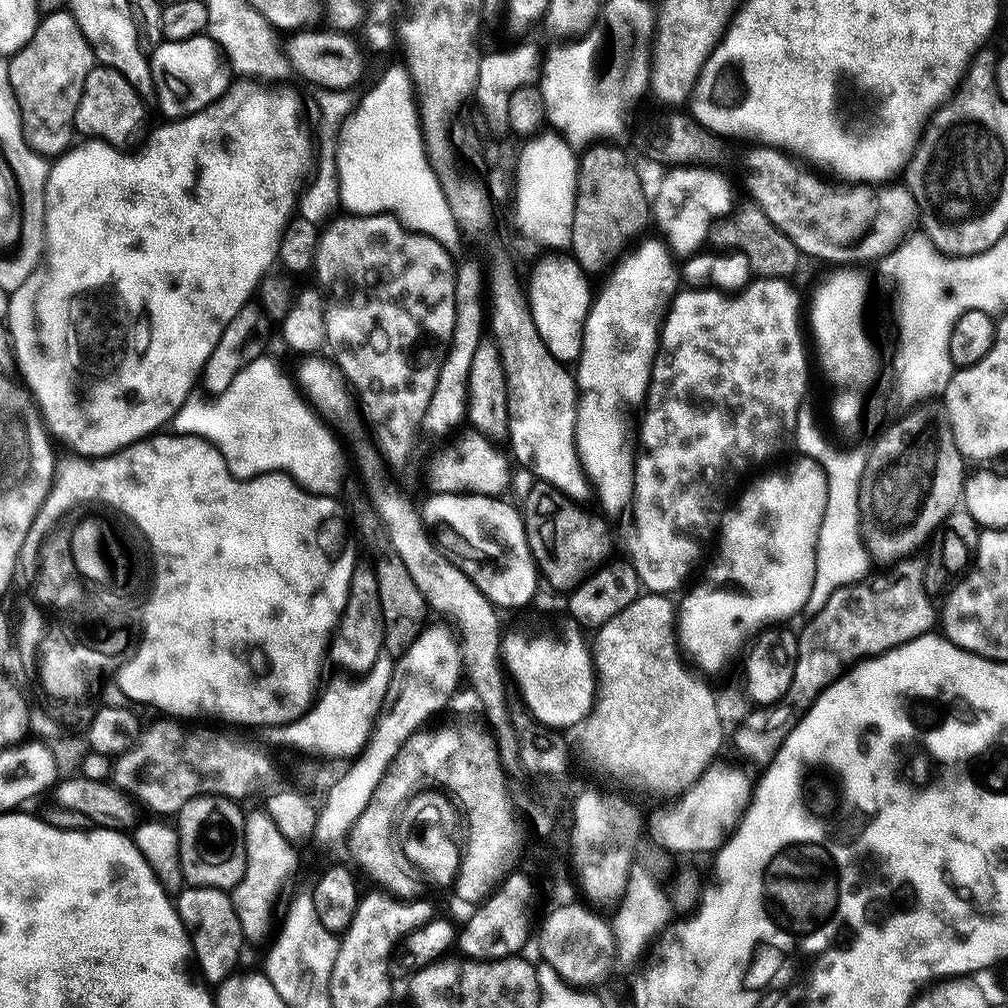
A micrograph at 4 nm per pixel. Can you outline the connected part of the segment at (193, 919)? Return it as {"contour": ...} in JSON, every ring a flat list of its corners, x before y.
{"contour":[[185,886,180,889,174,903,176,913,180,915,184,929,188,931,188,938,192,941,192,955,199,975,209,985,220,985,228,976,233,975,235,968,232,967,239,962,240,951,246,947,231,895,222,888]]}

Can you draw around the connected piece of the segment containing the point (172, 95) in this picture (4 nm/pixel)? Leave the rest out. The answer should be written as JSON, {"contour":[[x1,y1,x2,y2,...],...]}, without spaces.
{"contour":[[203,35,185,40,161,39,153,48,156,49,150,52,150,63,154,101,164,118,192,116,198,110,210,106,227,90,230,83,229,63,210,37]]}

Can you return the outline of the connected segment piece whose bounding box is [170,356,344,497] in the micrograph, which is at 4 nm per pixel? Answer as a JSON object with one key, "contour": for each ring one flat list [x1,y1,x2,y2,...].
{"contour":[[270,357,249,359,244,369,237,373,224,390,206,398,210,400,203,400,199,394,189,396,172,417,171,427,176,427,173,429,185,436,200,436,203,440,209,440,220,451,230,475,239,480,250,480,263,472,284,472,308,492,335,497,344,480,344,456,336,445,337,437,333,429,324,424,319,415,309,407,289,377,288,380]]}

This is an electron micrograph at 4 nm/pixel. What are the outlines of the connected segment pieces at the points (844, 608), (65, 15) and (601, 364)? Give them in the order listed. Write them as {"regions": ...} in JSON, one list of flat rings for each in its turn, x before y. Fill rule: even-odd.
{"regions":[[[909,558,893,567,892,574,866,578,857,584,839,588,827,599,827,604,797,635,798,654,794,675,787,694,772,710,777,719,784,720,784,728,772,740,774,753,781,748,797,722,810,706,837,679,846,667,870,656,879,656,913,638,929,633,938,614,924,588,924,566]],[[61,10,49,12,37,23,34,34,22,50,18,50,8,60,8,77,14,90,14,98,18,102,20,121,24,131,24,140,39,156,55,158,73,147,74,129,76,127,76,111,82,98,82,86,92,68,97,67,96,55,87,38,82,34,78,22,74,22,71,12]],[[641,239,607,273,608,281,601,286,600,292,598,288,592,307,588,309,588,317,584,323,584,345,579,360,574,364,578,389,576,453,580,456,580,466,588,477,591,491,600,499,605,513,620,512,623,508,625,511,632,502,637,453,634,451,634,424,628,421,628,412,624,407,628,400,643,401,647,397,648,383,652,380,652,364,656,360,656,350,660,347,660,330,678,291,676,262,672,261,667,245,661,239,655,239]]]}

